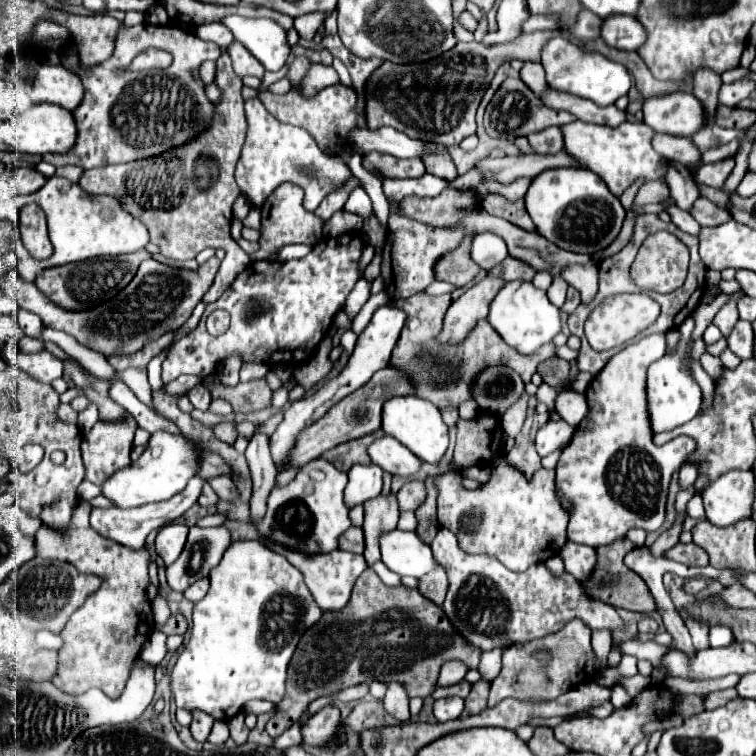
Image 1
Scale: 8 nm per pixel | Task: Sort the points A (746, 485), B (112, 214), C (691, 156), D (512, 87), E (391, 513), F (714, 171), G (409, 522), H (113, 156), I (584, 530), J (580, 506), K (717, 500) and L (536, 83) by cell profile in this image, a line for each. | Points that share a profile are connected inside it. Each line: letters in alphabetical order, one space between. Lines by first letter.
A K
B
C
D
E
F
G
H
I J
L

